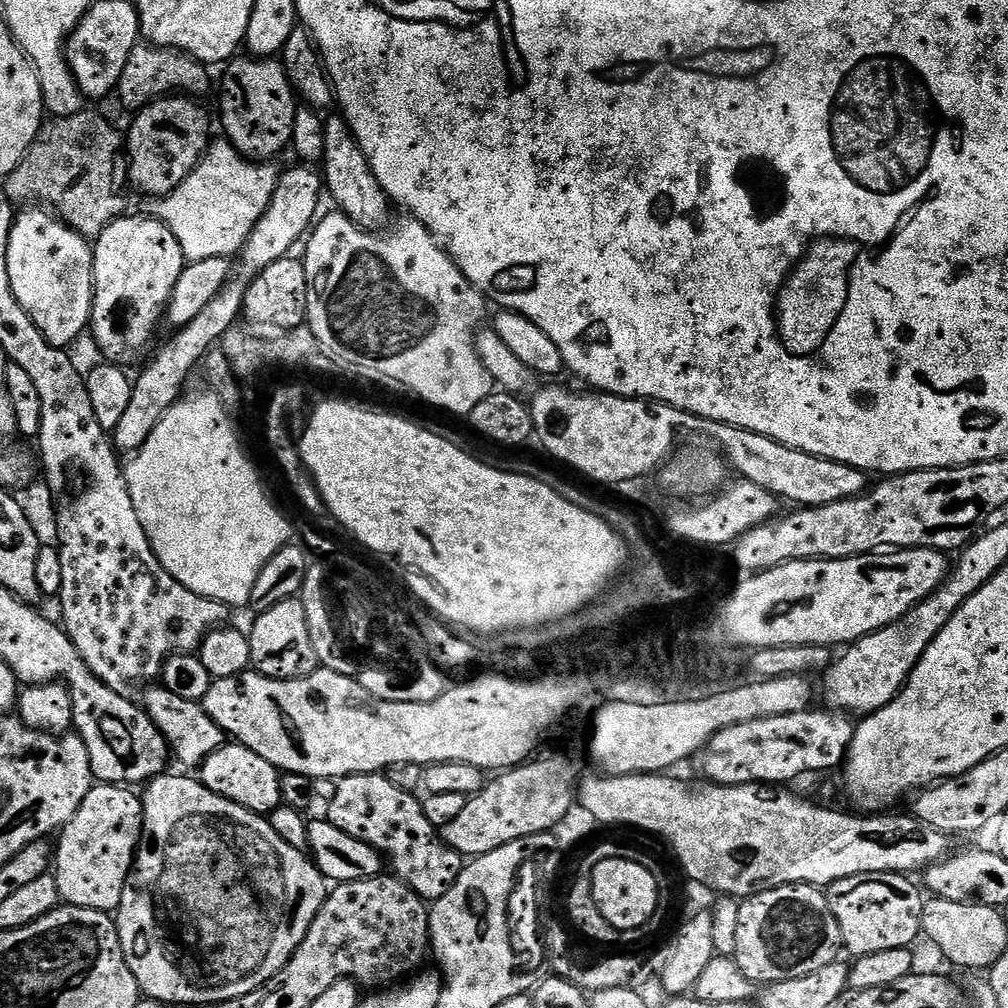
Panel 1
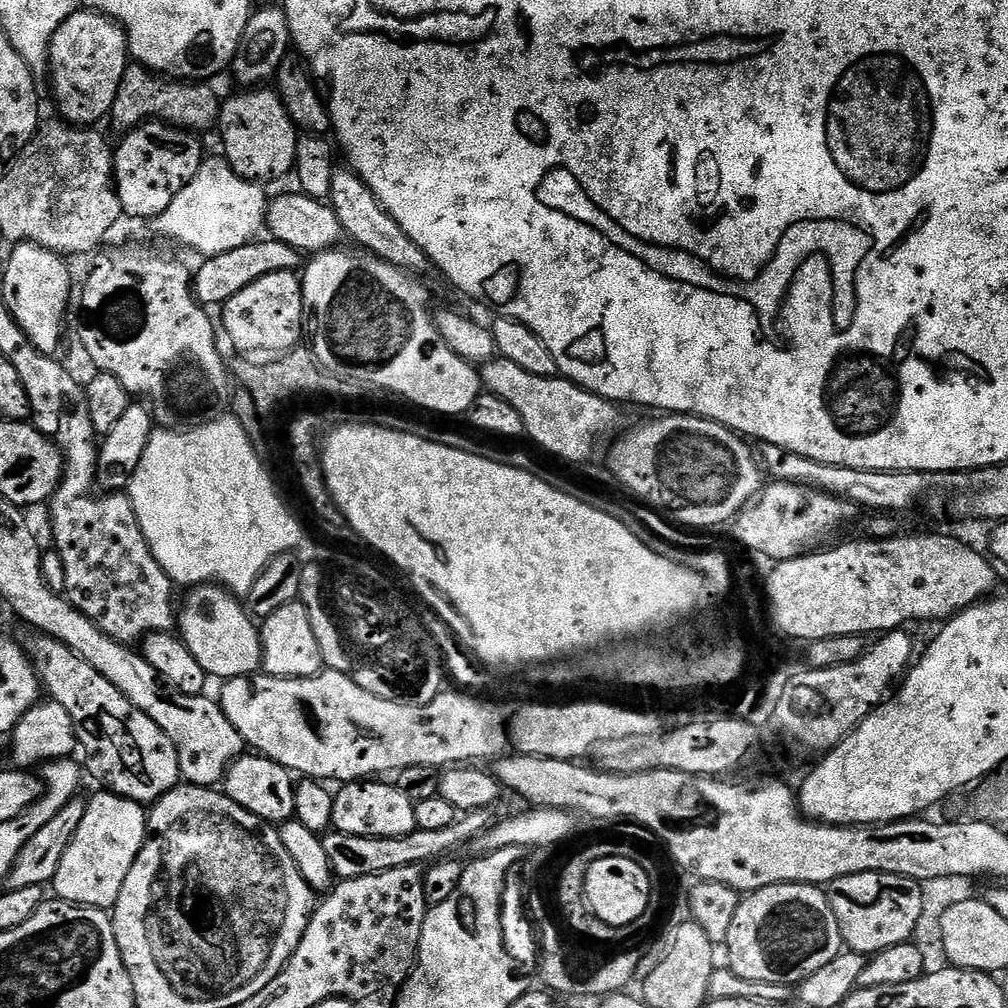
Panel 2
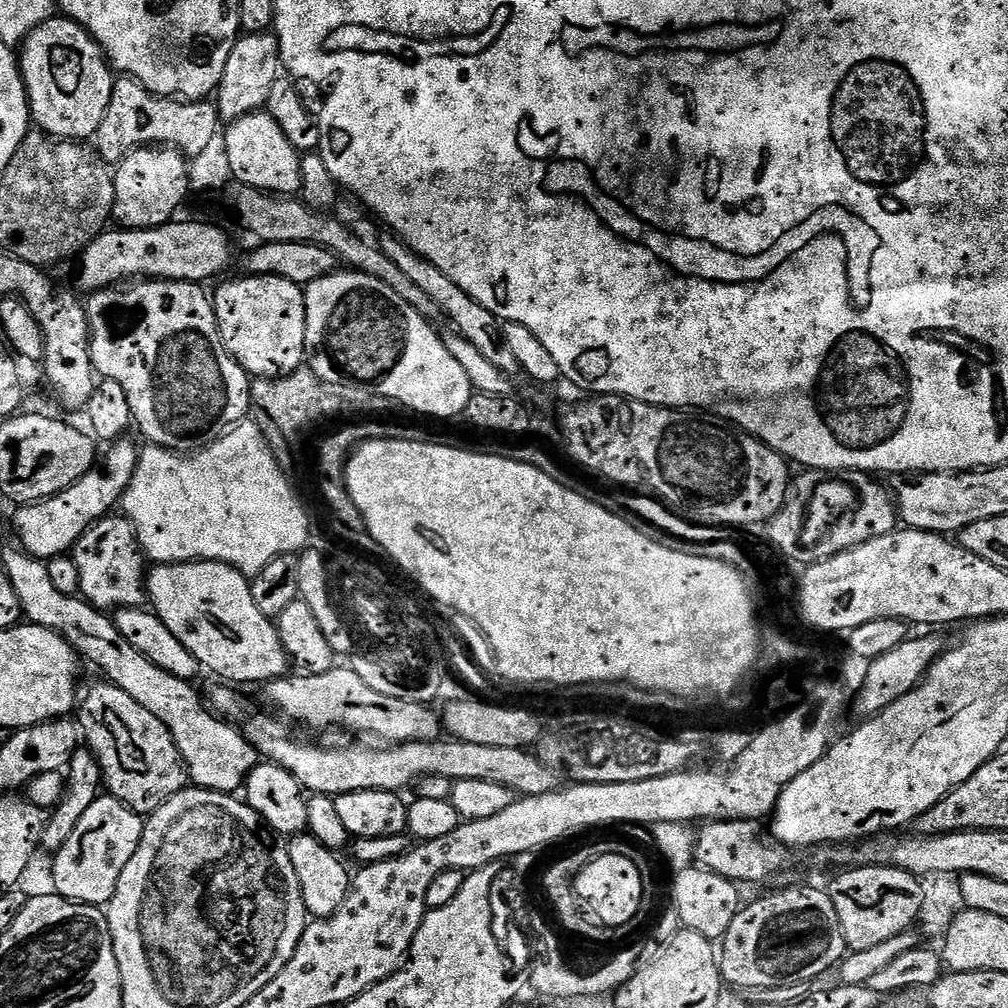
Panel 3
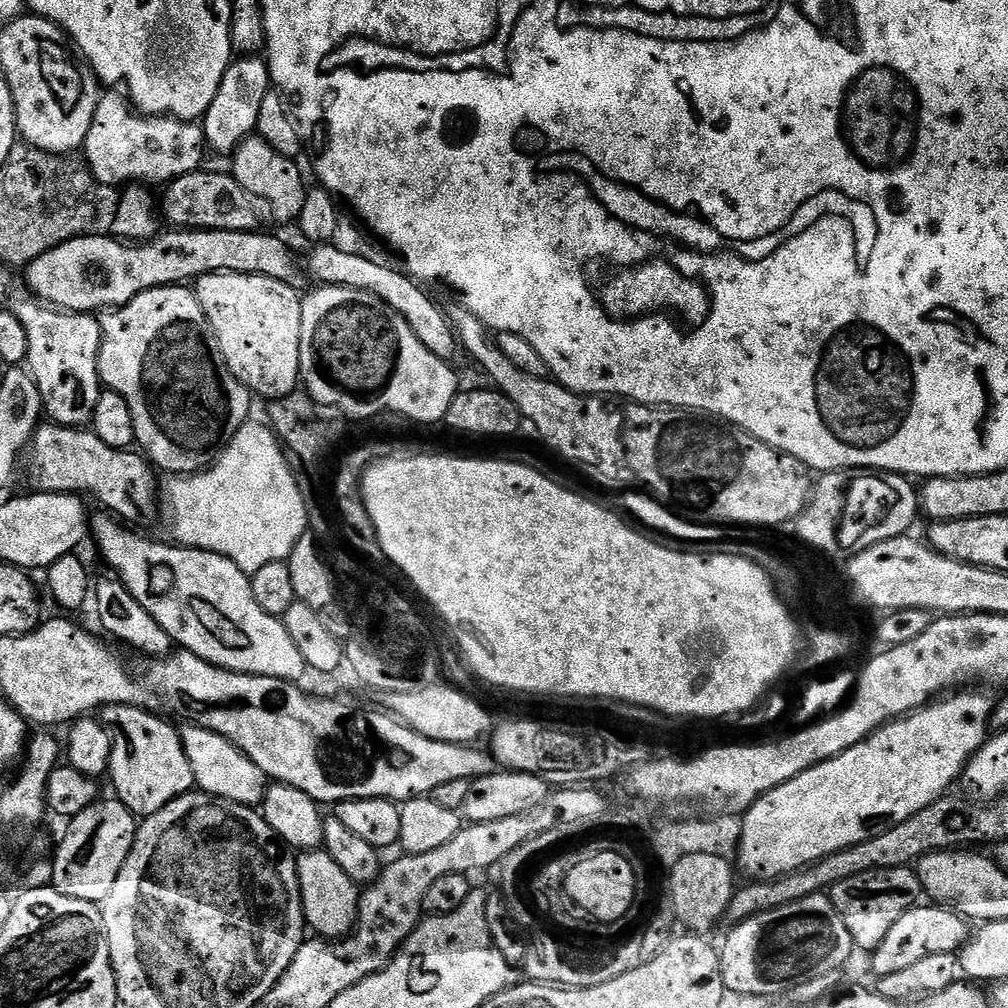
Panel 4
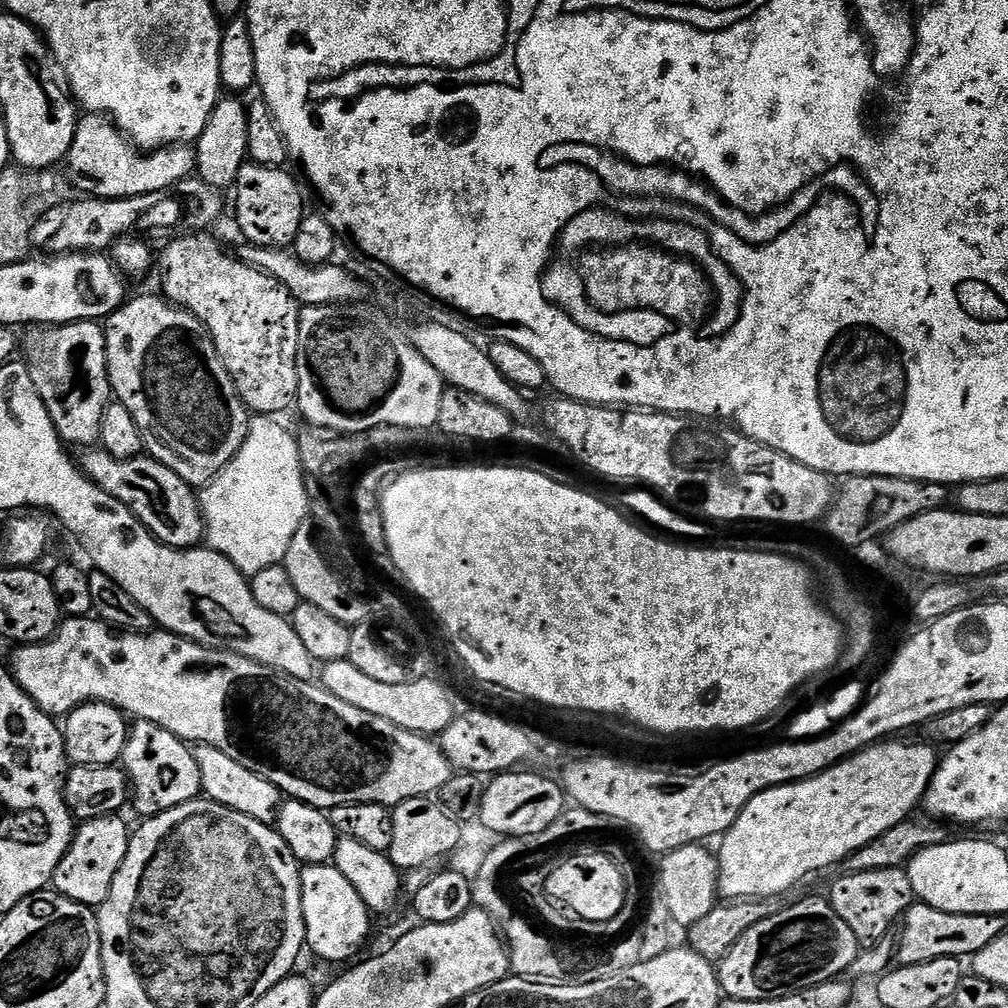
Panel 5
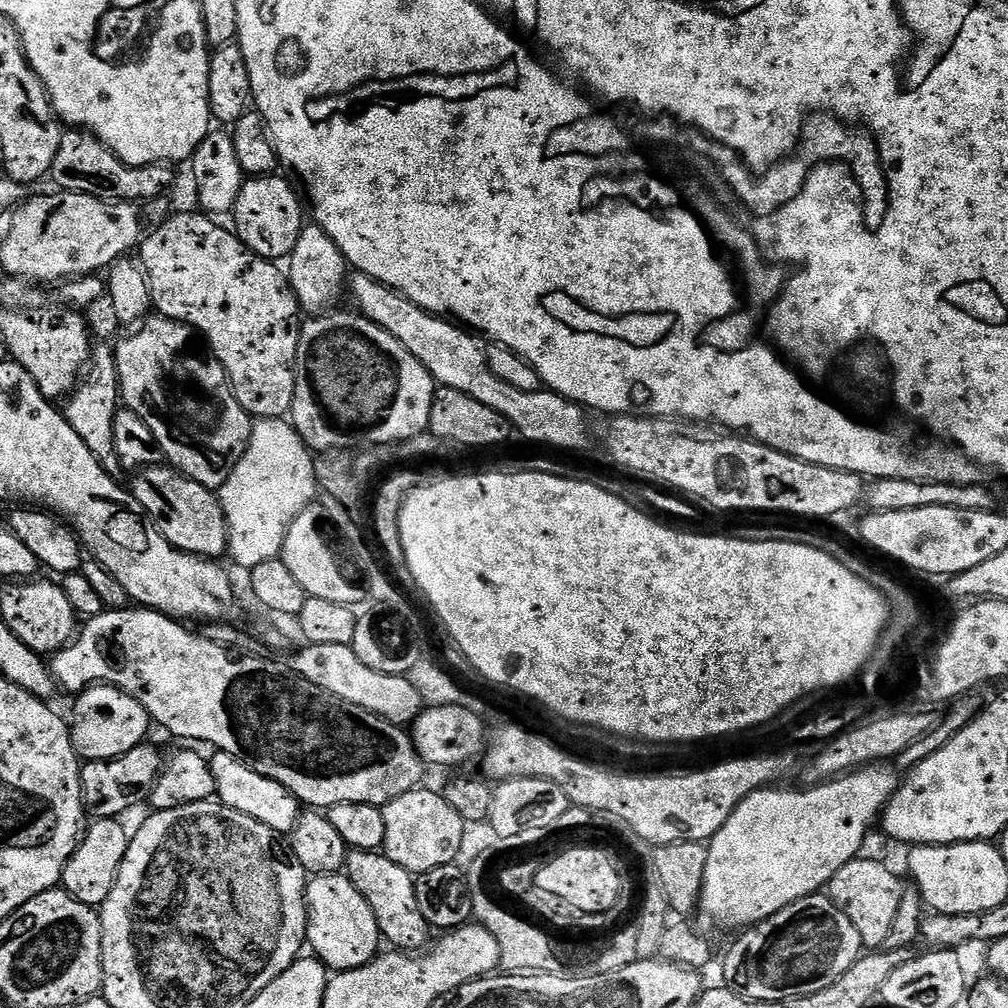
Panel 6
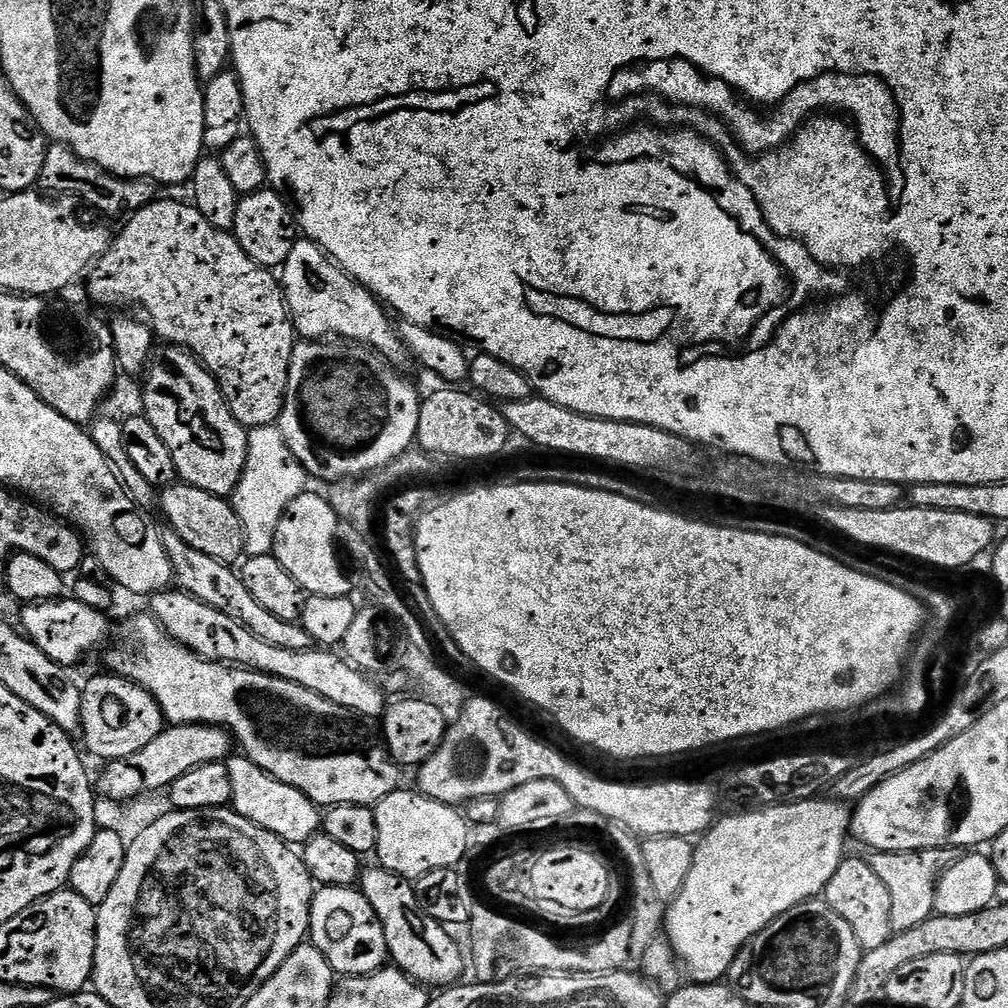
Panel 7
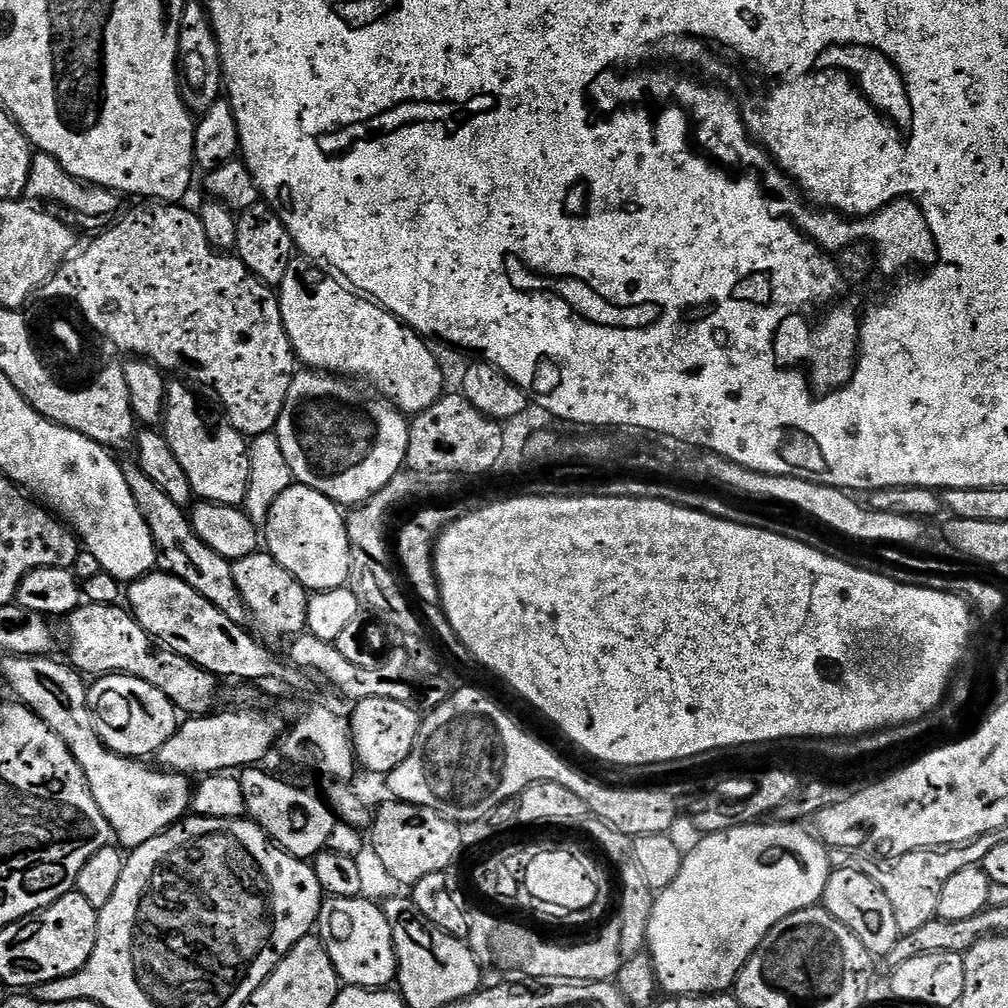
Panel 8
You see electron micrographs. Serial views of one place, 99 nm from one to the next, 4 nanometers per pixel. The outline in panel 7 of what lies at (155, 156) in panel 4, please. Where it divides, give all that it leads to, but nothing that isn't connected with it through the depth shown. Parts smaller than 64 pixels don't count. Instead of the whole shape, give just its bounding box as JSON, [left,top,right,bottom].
[39,142,158,216]

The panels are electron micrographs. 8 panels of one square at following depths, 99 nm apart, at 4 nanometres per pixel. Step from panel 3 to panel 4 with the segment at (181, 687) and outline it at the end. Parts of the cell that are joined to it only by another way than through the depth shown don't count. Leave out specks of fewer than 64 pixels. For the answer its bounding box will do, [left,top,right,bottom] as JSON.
[179,722,266,805]

